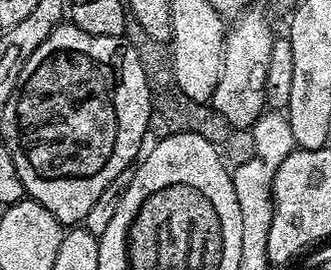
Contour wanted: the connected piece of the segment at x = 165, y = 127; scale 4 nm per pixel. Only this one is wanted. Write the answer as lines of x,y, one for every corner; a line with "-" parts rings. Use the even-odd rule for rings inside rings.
129,19
128,25
124,28
124,36
138,50
138,58
146,74
146,86
152,99
151,131
157,132
155,135
160,138
174,134
198,134
214,142
226,139
229,129
225,127
220,113
207,103
192,101
179,88
178,82
175,81
175,70
172,69
169,49
161,41
150,38
150,34
146,34
146,30
142,30
142,26
134,19

